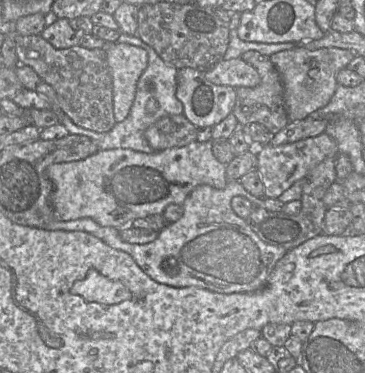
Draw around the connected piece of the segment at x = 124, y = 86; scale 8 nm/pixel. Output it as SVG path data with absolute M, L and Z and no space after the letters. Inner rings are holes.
M107 43L106 58L112 76L113 113L117 123L124 121L133 105L137 82L148 65L148 55L128 43Z

